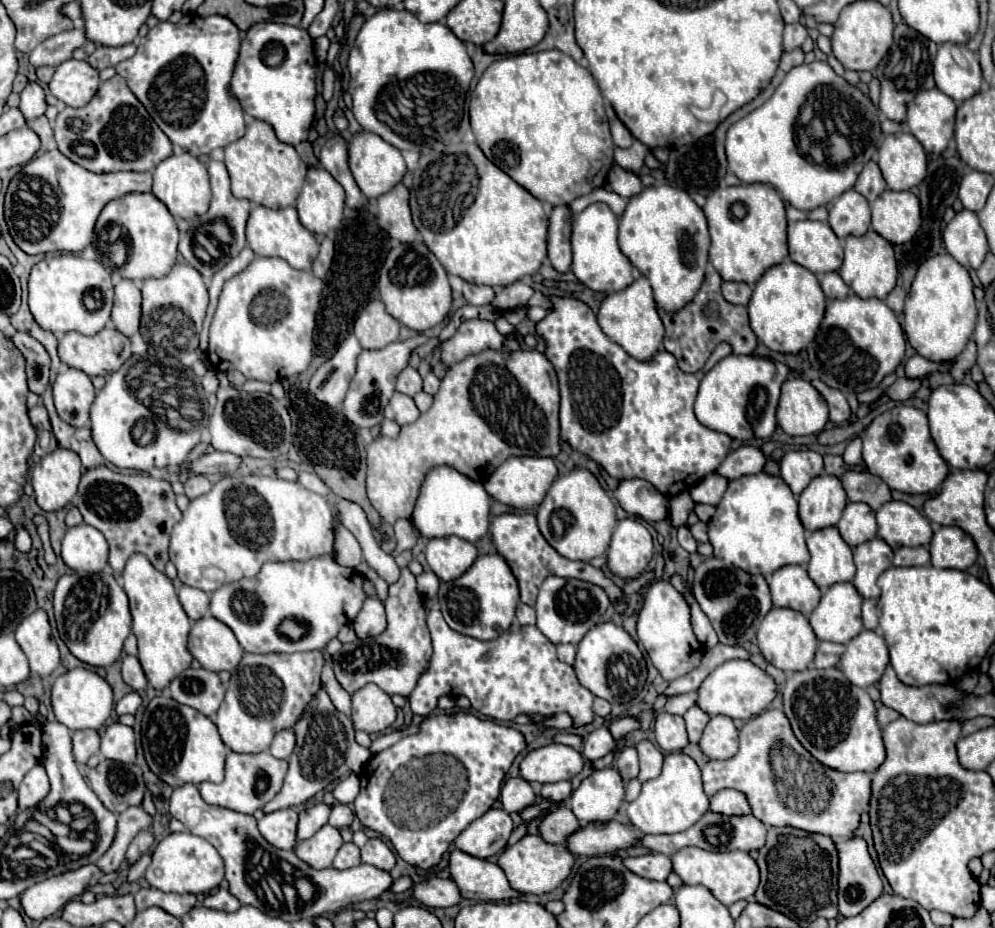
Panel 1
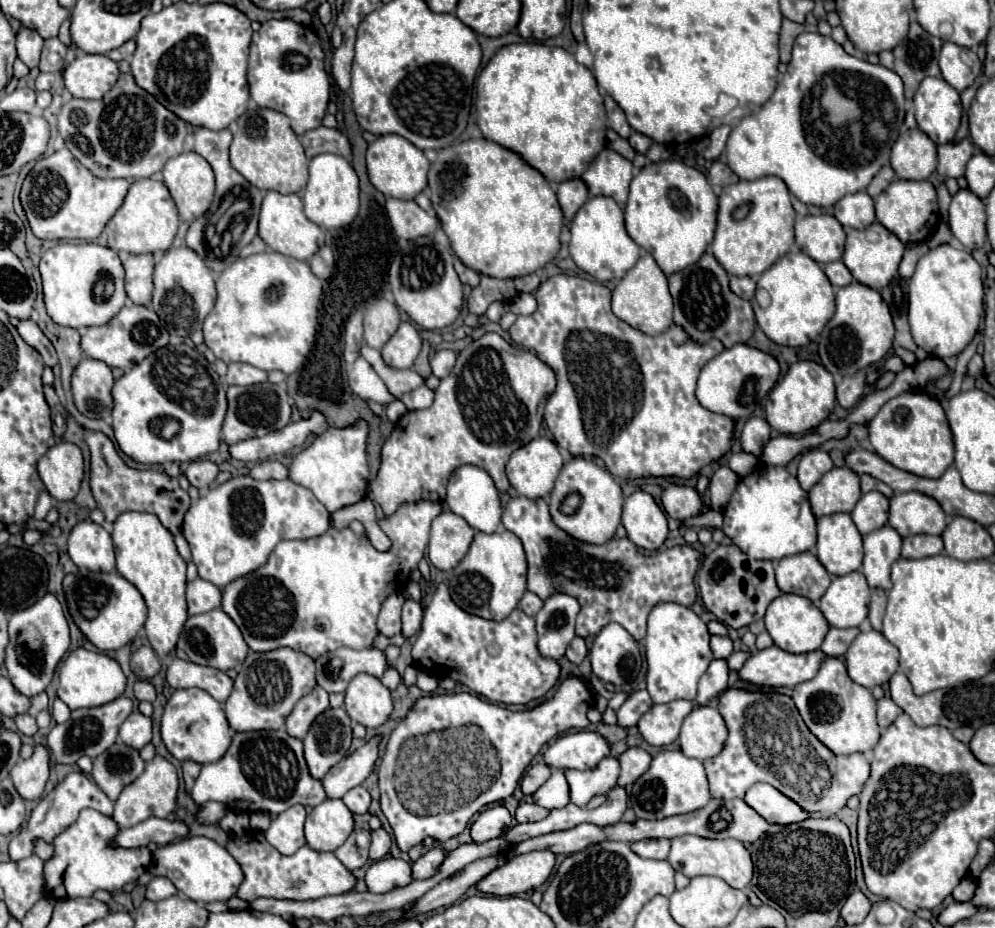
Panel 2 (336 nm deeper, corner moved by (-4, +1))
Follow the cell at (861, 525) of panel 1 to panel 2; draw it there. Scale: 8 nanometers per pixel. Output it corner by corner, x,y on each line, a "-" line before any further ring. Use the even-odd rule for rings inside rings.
878,491
864,493
850,515
860,535
868,535
888,523
888,499

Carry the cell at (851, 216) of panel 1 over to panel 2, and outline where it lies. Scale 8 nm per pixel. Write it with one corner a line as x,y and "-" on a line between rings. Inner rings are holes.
866,191
846,195
834,205
834,217
842,223
842,227
864,229
876,219
874,201

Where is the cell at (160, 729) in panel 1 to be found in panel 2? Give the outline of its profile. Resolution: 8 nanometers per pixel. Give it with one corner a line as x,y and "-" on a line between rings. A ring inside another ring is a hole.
196,687
178,689
172,693
168,703
164,705
164,713
160,721
160,735
166,749
172,753
172,757
176,757
178,761
194,761
198,765
220,761
232,741
222,705
216,699
212,699
206,691
196,689

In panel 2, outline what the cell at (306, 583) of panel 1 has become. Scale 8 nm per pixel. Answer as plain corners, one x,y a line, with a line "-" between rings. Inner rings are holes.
416,501
402,505
392,517
384,517
380,521
380,527
392,539
392,547
386,553
376,551
368,539
356,537
350,529
336,531
334,527
330,527
322,537
306,541
280,541
260,569
240,579
234,579
232,583
228,583
228,587
224,587
222,609
238,625
248,647
258,653
272,651
278,647
290,647
310,655
312,659
318,659
320,655
336,651
338,647
368,649
372,647
372,639
378,633
376,617
380,613
382,601
390,593
400,591
410,579
410,571
416,569
428,545
430,523
440,513
440,503

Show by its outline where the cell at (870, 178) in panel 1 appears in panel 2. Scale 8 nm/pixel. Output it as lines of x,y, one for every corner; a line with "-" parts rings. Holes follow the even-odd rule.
884,165
884,167
878,171
878,175
872,179
872,183
866,187
866,193
868,193
870,197
876,197
876,195
880,195
880,191
884,191
884,187
888,187
894,179
896,179
896,173
892,171
892,167
890,167
890,165

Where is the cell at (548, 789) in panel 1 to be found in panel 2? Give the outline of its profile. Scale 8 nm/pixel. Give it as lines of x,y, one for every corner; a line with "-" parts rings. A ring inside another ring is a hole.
554,769
550,779
534,793
534,803
546,809
566,807
570,803
568,795
568,781
564,779
564,771

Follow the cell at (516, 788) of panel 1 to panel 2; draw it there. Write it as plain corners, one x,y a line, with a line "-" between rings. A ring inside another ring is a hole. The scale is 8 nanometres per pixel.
536,763
536,765
532,765
526,773
524,773
524,777
522,777
522,781
520,781
520,789
522,789
522,793
524,795
534,795
536,791
538,791
538,787
540,785
544,785
546,783
546,779
550,777
550,767
546,765
546,763

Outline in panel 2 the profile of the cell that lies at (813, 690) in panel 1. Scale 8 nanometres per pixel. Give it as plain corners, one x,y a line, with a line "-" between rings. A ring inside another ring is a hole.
826,657
814,679
794,687
792,699
806,723
806,727
836,755
870,753
880,741
880,727
876,723
876,699
872,693
854,683
840,659

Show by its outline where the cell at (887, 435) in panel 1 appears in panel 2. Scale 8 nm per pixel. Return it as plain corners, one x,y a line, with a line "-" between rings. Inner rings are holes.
902,393
890,399
868,423
868,431
874,451
902,471
928,479
940,479
940,475
944,475
944,471
954,463
952,433
944,409
938,399
928,393

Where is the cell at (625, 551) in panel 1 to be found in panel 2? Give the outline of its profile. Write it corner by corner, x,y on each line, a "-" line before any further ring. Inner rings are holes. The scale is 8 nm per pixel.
636,491
624,501
622,525
628,533
628,539
632,539
632,543
636,543
640,549
656,551
668,537
664,511
644,491

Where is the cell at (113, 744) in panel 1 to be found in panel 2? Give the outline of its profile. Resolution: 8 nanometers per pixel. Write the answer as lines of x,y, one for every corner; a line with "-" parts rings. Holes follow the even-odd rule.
132,711
132,715
120,727
120,739
128,747
136,747
140,751
152,739
152,721
150,721
150,717
144,717
142,713

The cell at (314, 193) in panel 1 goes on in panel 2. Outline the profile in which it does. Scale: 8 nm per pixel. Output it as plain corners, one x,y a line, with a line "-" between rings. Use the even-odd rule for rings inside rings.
324,153
324,155
316,155
310,161
310,179
304,193
304,213
312,223
316,223
322,229
346,227
356,217
356,211
360,205
358,193
360,193
358,177
352,165
344,157

